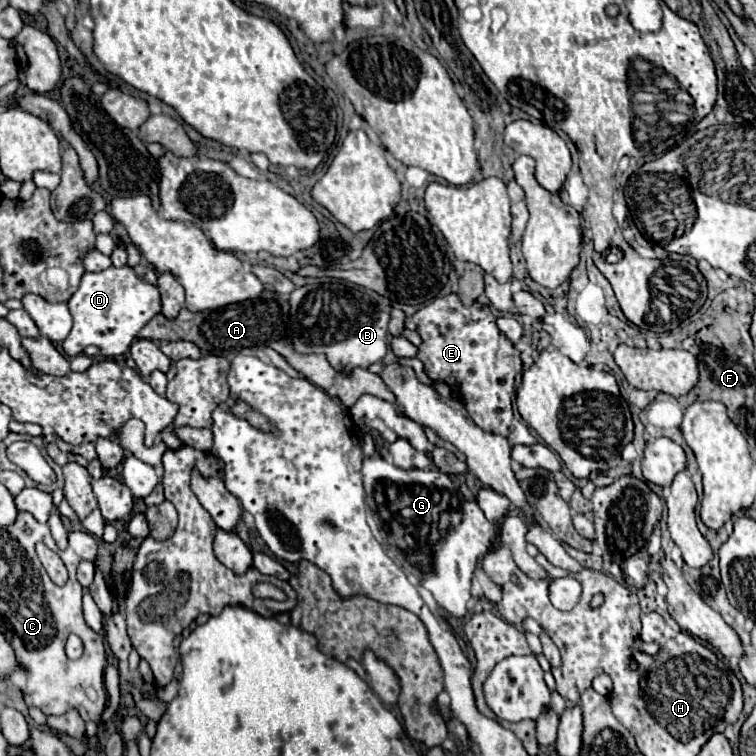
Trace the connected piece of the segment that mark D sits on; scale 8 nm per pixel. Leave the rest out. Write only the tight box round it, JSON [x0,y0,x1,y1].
[62,267,160,357]

